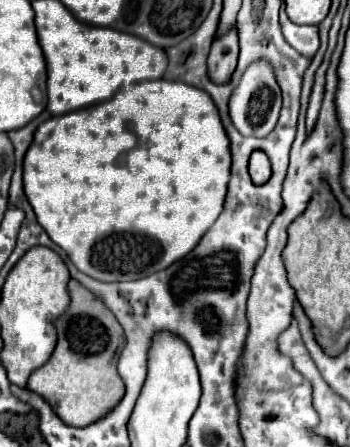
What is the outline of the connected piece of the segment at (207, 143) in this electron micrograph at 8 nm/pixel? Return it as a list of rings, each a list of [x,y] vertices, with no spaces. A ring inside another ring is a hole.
[[[150,80],[150,82],[140,82],[122,88],[114,98],[76,110],[68,112],[62,116],[52,116],[50,120],[42,122],[38,132],[34,132],[34,140],[24,156],[24,192],[28,196],[28,202],[32,204],[38,224],[44,226],[46,234],[56,242],[72,260],[72,264],[100,280],[100,282],[124,282],[124,280],[140,280],[146,278],[148,274],[154,274],[158,270],[168,268],[172,262],[188,254],[204,236],[204,232],[214,224],[218,214],[222,212],[222,204],[226,198],[228,190],[228,180],[230,180],[230,142],[226,136],[226,130],[220,122],[218,110],[208,98],[208,92],[202,92],[196,86],[188,86],[184,82],[174,82],[174,80]]]

